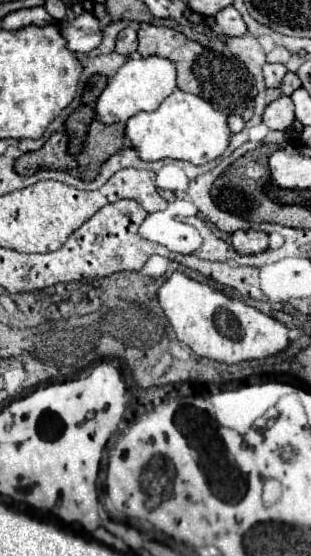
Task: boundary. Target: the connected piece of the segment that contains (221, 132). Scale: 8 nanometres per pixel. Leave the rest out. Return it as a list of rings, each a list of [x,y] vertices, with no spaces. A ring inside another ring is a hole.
[[[177,89],[155,111],[141,111],[133,115],[125,123],[125,135],[143,161],[171,157],[189,161],[193,165],[205,165],[221,157],[221,153],[227,149],[231,131],[227,127],[227,115],[215,111],[209,101]]]

